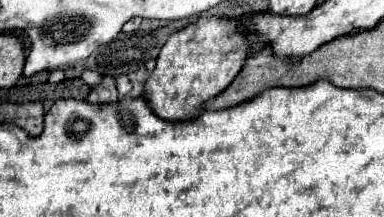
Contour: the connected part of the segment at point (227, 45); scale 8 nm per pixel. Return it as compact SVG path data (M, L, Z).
M206 17L196 25L170 35L164 43L156 69L150 73L144 93L150 109L164 121L190 121L204 111L204 103L220 95L240 73L248 51L248 37L234 19Z

